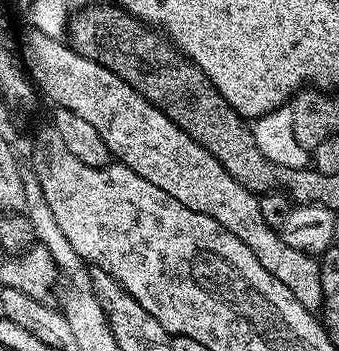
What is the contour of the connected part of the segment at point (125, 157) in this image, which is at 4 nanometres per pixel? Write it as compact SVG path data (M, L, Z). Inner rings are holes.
M25 30L20 39L19 58L35 90L52 102L53 108L70 109L89 125L94 125L106 141L109 156L123 167L129 167L138 177L158 185L162 193L170 193L174 201L182 201L186 209L214 217L222 229L230 229L246 249L261 262L271 276L278 278L313 313L322 309L322 283L319 260L300 249L287 245L279 232L263 220L259 196L248 191L194 137L180 131L166 113L146 101L122 77L110 73L102 65L82 57L63 38L55 39L41 31Z

